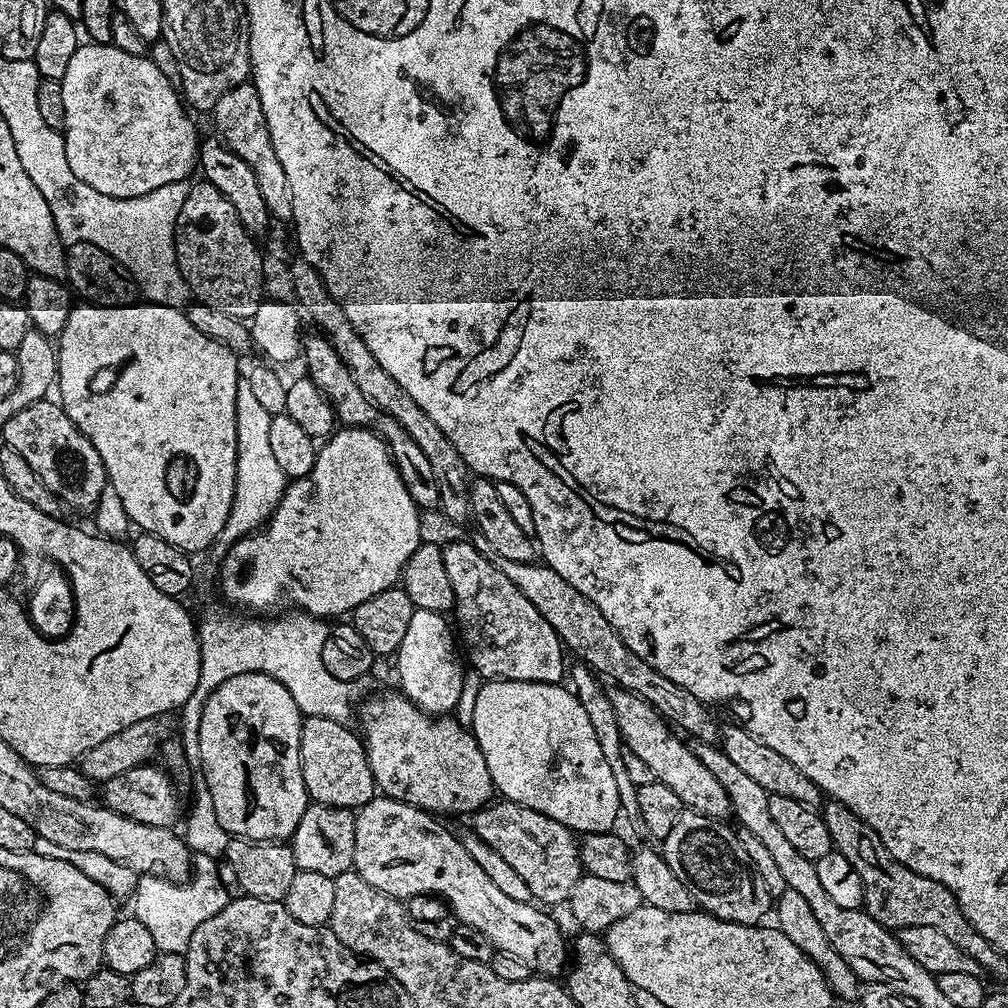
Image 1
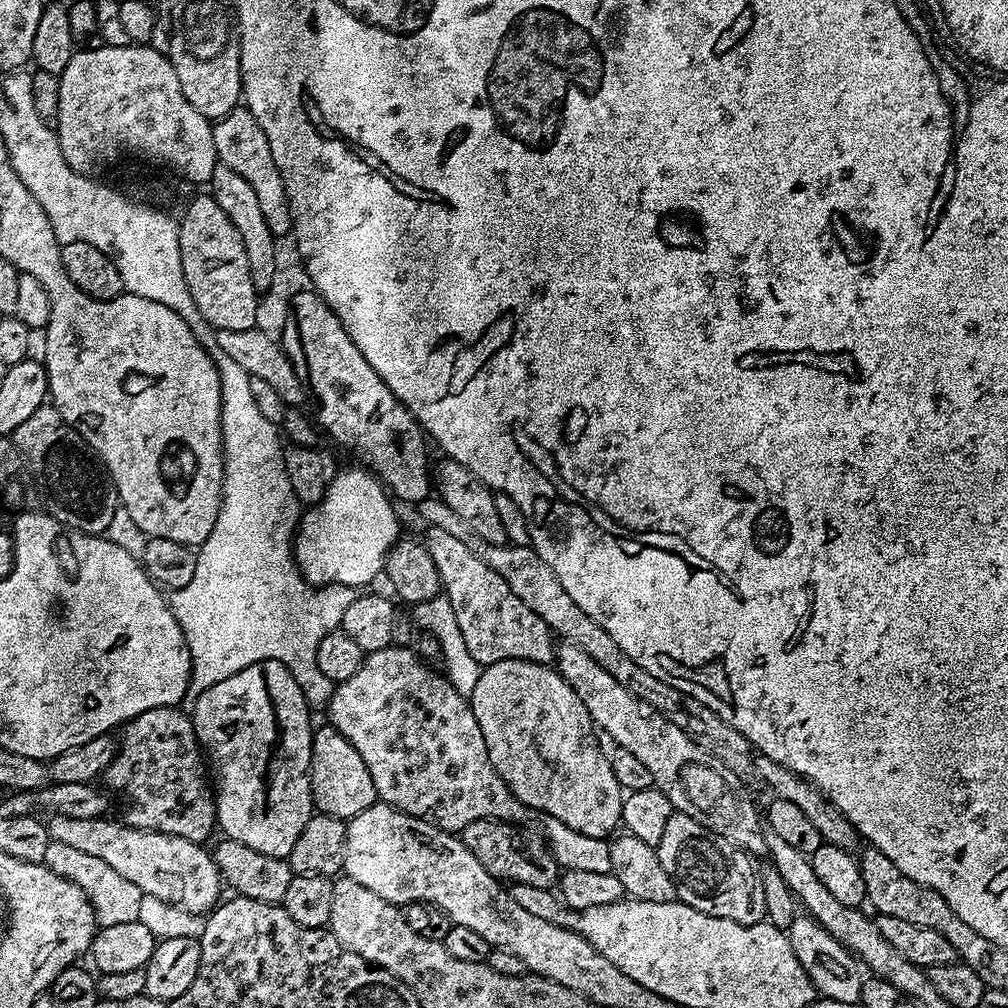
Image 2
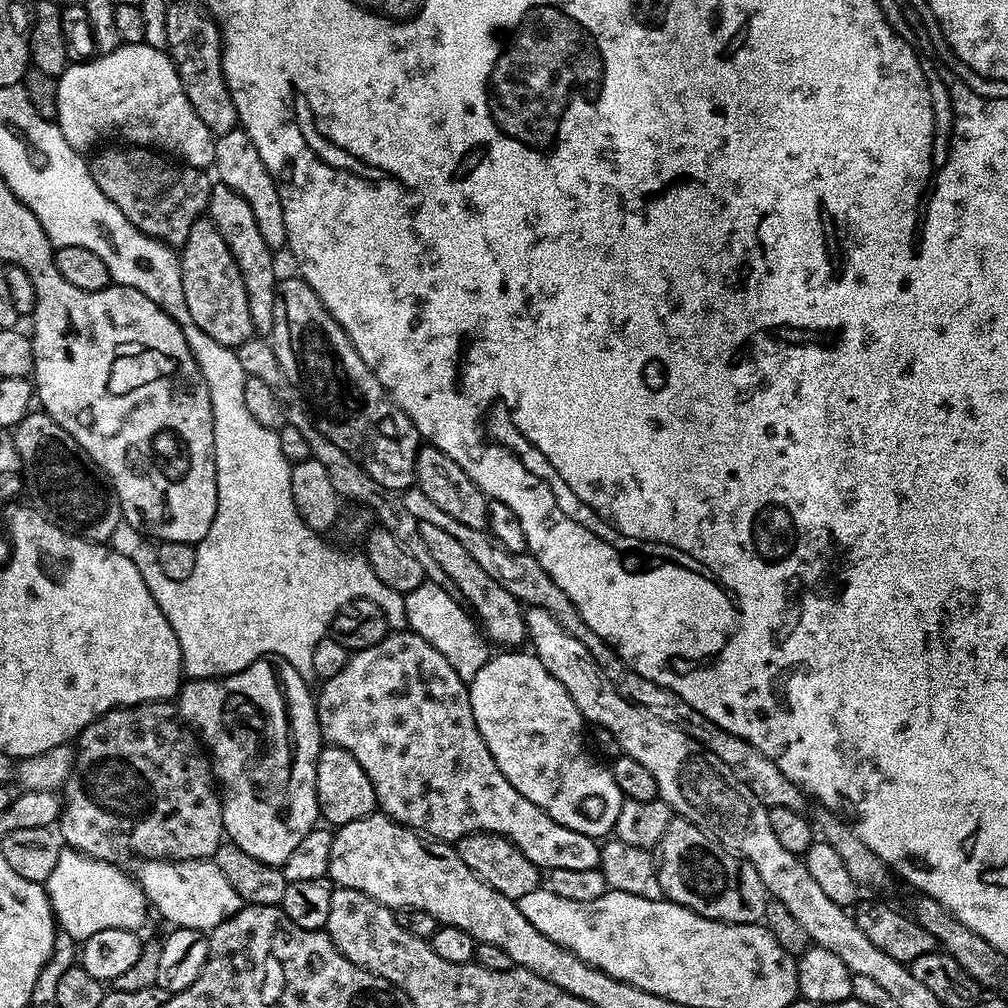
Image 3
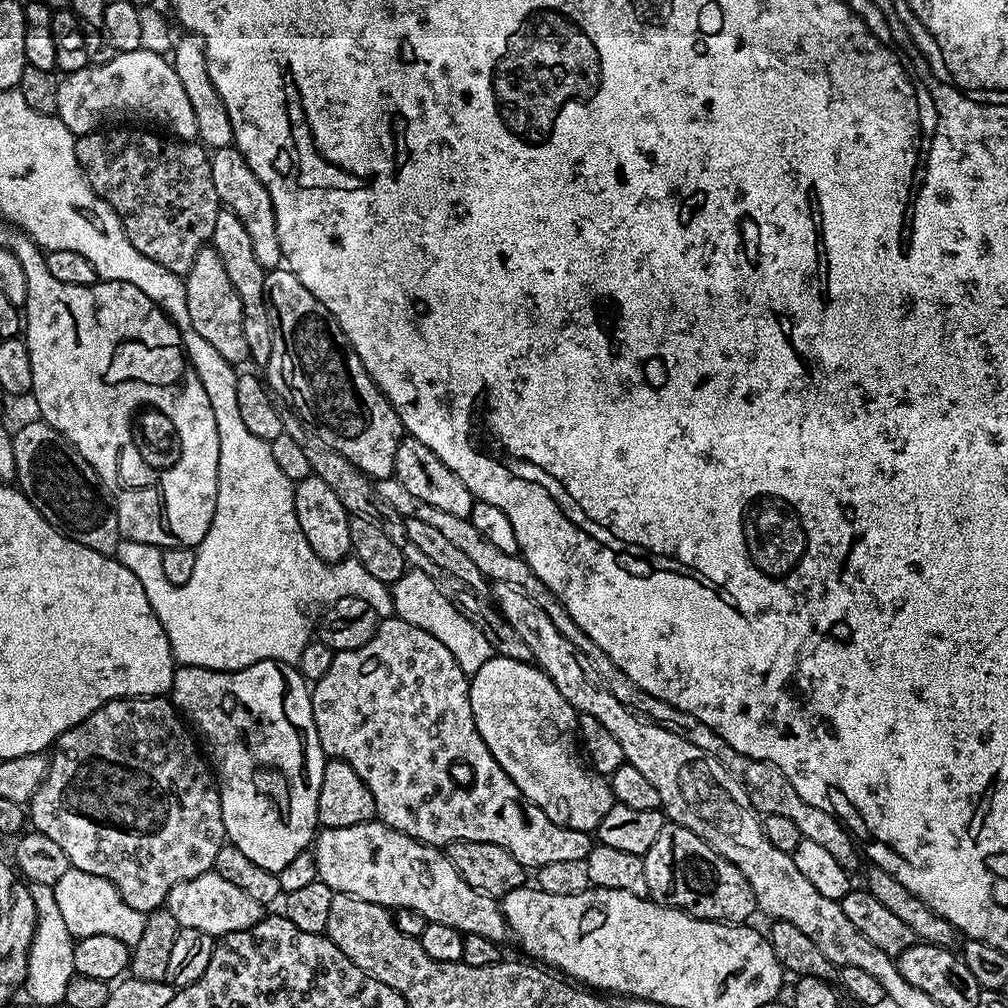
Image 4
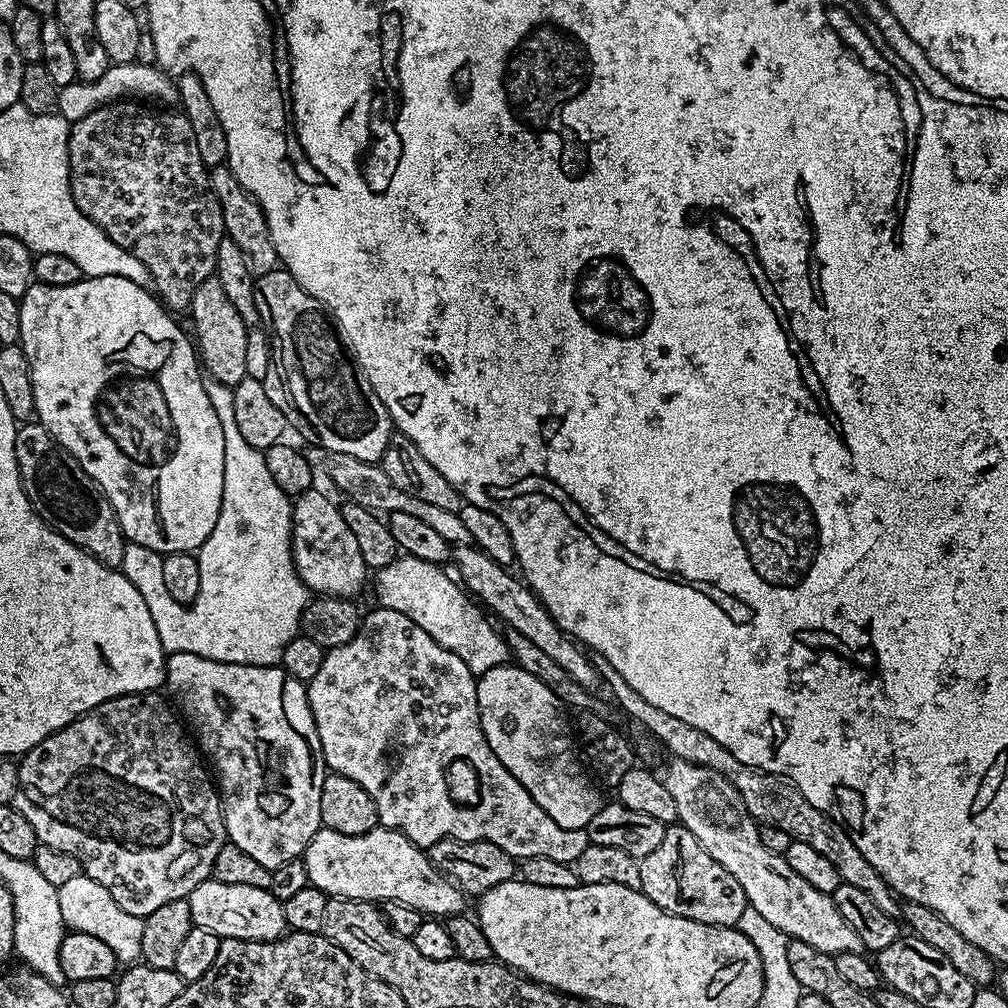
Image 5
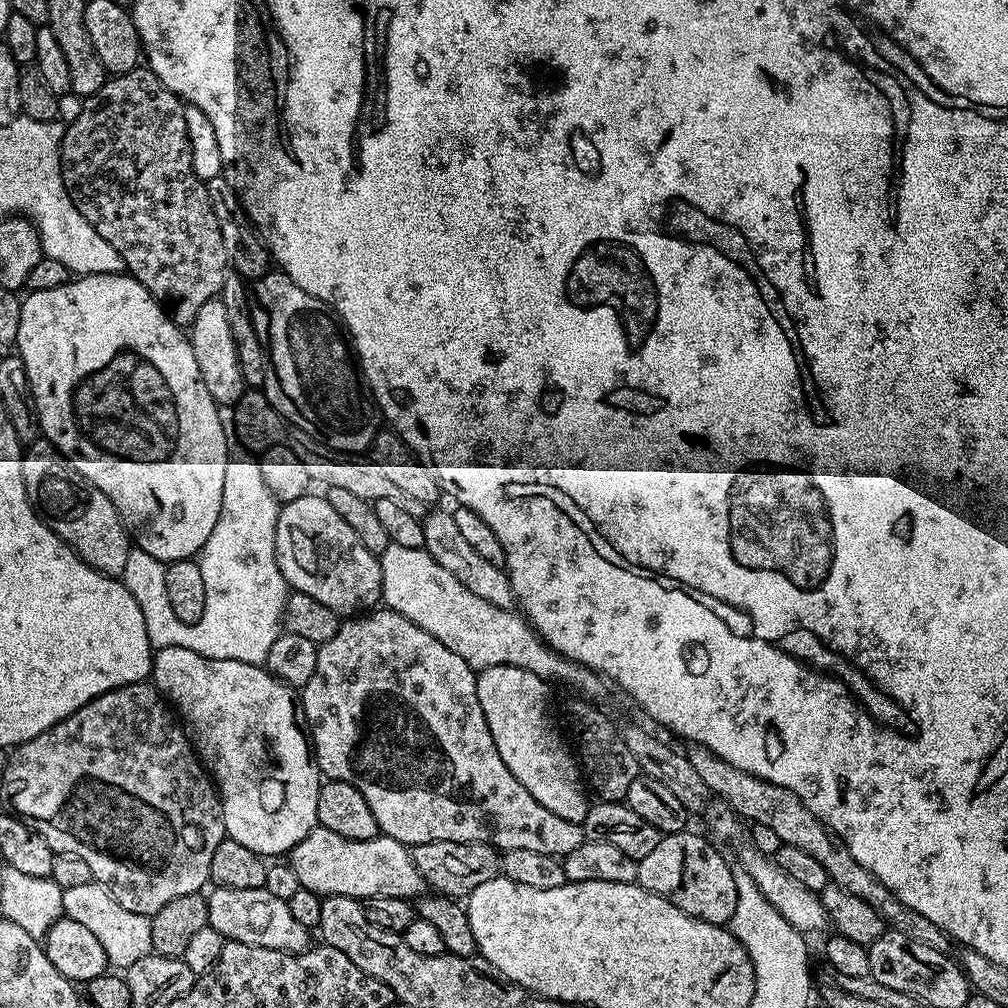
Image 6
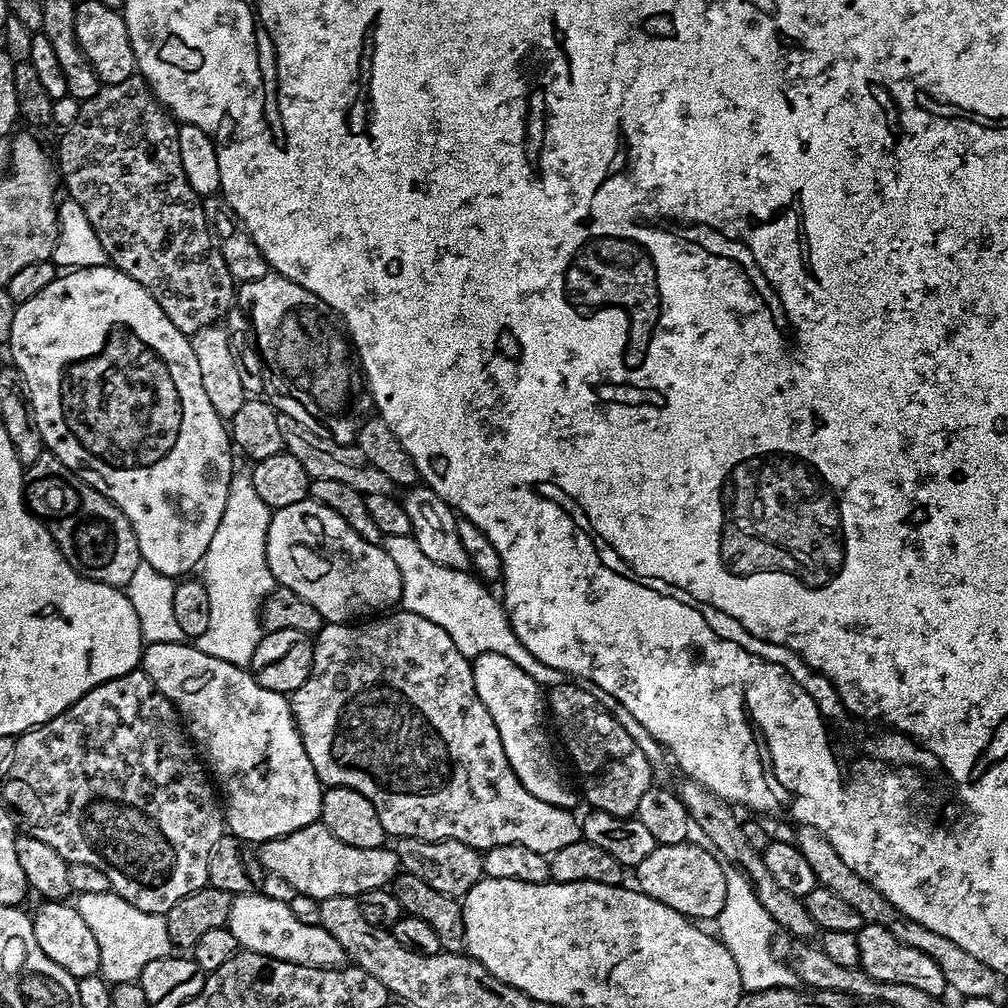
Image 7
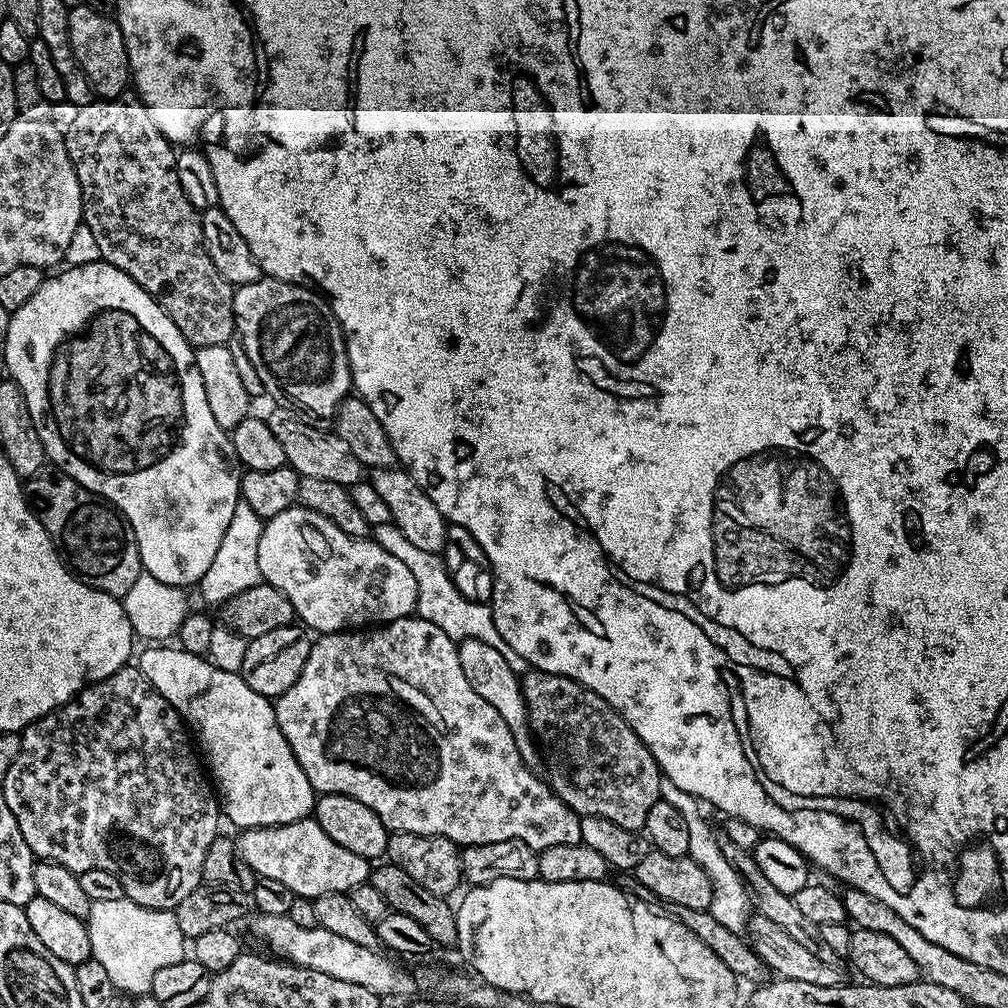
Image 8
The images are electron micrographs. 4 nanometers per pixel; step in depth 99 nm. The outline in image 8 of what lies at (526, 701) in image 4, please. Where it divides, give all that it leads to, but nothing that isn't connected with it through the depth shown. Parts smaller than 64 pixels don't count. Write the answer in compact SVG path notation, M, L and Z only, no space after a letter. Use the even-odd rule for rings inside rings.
M477 640L459 641L458 658L462 662L462 671L465 672L470 686L474 686L474 691L481 698L486 698L486 702L490 702L490 706L494 706L498 714L502 714L502 722L506 722L506 726L510 728L510 734L514 736L514 742L526 766L533 770L539 769L542 756L532 733L528 730L528 711L526 702L522 698L520 676L514 670L510 670L510 662L506 662L506 658L502 658L502 654L494 650L494 646L486 646L486 642Z

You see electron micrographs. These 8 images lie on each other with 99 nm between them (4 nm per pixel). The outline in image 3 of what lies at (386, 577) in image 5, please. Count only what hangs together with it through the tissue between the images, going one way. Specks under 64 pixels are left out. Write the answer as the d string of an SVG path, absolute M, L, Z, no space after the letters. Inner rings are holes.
M425 582L407 592L404 601L408 628L426 638L426 642L430 642L430 646L434 646L434 650L438 650L438 654L442 654L442 658L454 666L454 674L458 674L458 678L470 682L474 674L486 666L490 658L489 641L480 631L469 609L449 589Z

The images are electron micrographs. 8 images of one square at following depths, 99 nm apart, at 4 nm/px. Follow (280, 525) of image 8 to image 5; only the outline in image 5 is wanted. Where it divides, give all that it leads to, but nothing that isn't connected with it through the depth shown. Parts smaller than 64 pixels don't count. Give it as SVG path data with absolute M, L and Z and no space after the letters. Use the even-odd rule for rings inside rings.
M309 490L295 497L292 506L292 557L298 574L313 593L359 597L364 579L370 576L370 569L362 562L362 549L350 526L346 526L337 501L316 491Z

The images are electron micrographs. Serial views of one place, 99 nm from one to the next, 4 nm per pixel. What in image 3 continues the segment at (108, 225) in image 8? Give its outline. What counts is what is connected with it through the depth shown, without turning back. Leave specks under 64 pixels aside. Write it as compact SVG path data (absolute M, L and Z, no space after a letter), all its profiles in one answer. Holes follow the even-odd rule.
M104 146L96 154L96 157L91 157L90 167L94 182L98 182L98 190L102 190L102 194L106 194L106 198L110 198L110 202L114 202L114 206L118 206L118 210L122 210L122 214L126 214L126 218L130 218L130 222L134 222L134 226L142 230L142 234L169 246L182 246L186 238L190 238L194 222L201 220L208 211L212 193L214 180L205 169L173 162L159 151L139 146Z

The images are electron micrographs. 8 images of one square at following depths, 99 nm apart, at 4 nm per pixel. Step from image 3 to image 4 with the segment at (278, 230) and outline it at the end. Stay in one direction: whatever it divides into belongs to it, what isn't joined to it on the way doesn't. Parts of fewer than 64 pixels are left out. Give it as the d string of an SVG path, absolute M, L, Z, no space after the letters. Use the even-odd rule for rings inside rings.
M234 146L218 148L209 155L210 178L214 178L214 190L218 190L221 205L227 211L238 214L254 246L254 255L258 257L258 266L266 270L281 267L284 255L282 246L278 246L278 222L274 222L274 202L270 202L270 194L250 166L246 166L246 158Z

